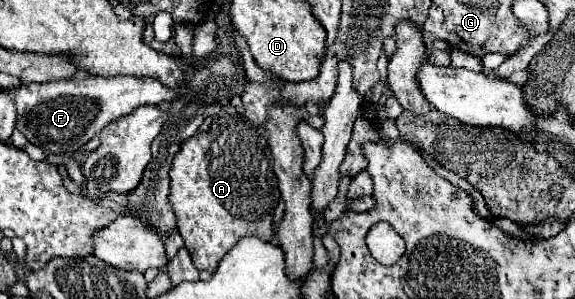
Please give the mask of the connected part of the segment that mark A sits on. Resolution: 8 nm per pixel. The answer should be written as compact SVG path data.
M227 112L215 118L207 132L185 140L175 154L169 176L169 200L177 216L177 230L199 270L215 272L225 252L245 236L273 240L273 210L281 198L277 178L271 168L265 132L245 116Z

